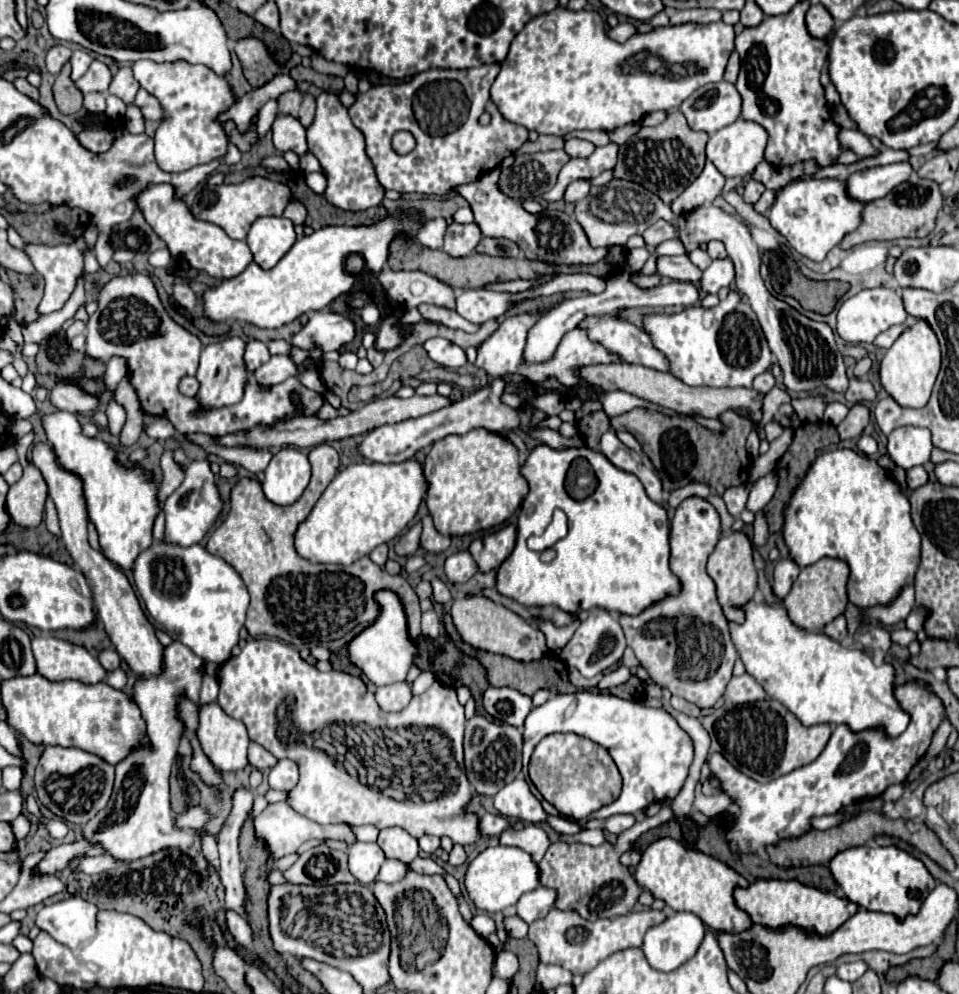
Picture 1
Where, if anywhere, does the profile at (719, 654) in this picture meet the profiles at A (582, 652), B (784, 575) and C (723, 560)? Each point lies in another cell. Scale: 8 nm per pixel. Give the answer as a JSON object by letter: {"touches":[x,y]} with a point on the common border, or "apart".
{"A":{"touches":[622,630]},"B":"apart","C":{"touches":[714,583]}}

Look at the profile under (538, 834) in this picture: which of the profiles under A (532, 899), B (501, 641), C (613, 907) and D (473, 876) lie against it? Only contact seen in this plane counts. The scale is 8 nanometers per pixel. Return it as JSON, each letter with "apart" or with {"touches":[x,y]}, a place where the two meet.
{"A":"apart","B":"apart","C":{"touches":[545,853]},"D":{"touches":[521,849]}}

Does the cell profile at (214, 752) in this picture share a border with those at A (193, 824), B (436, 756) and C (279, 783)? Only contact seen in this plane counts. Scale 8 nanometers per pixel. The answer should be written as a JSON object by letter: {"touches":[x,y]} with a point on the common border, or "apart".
{"A":"apart","B":{"touches":[236,718]},"C":"apart"}

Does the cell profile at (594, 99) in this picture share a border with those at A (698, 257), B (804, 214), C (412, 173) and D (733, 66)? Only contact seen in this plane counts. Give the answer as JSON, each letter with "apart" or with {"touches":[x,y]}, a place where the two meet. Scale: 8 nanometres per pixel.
{"A":"apart","B":"apart","C":{"touches":[497,105]},"D":{"touches":[726,64]}}

